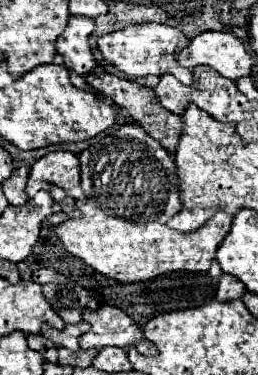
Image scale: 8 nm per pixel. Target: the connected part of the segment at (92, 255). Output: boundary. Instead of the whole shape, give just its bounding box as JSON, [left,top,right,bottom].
[55,124,233,282]

